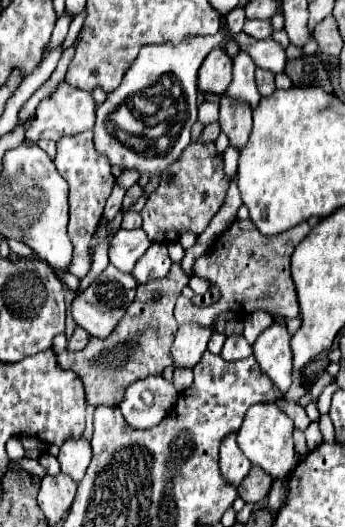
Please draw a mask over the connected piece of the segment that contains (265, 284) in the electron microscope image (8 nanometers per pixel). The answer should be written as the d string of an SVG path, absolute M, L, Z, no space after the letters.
M235 220L213 244L211 252L201 256L193 265L193 274L207 279L221 290L221 300L209 308L195 308L187 298L179 298L175 304L175 320L179 326L187 322L197 322L215 330L215 320L221 312L233 310L239 318L249 316L257 310L265 310L275 320L299 318L299 302L295 284L289 272L289 260L293 250L309 234L309 224L301 222L297 228L283 232L281 236L261 236L251 220Z

